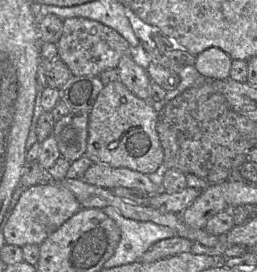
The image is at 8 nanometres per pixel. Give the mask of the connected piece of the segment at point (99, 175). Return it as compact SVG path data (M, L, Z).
M91 164L82 180L107 190L125 187L142 191L148 195L161 191L146 174L128 168L113 168L102 164Z

